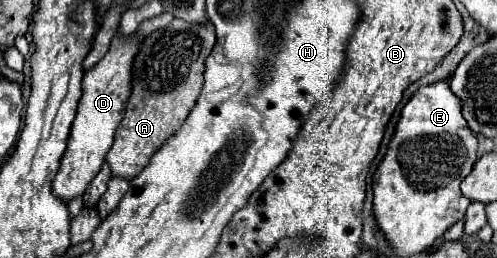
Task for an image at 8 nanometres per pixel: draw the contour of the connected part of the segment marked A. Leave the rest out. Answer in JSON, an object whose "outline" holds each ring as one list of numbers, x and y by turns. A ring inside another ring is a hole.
{"outline":[[174,19,166,29,146,35,132,65,132,93,126,103,124,119,116,129,114,145,106,155,112,177,134,179,150,157,162,147,186,119,198,101,204,85,204,61,214,47,214,25,188,25]]}

